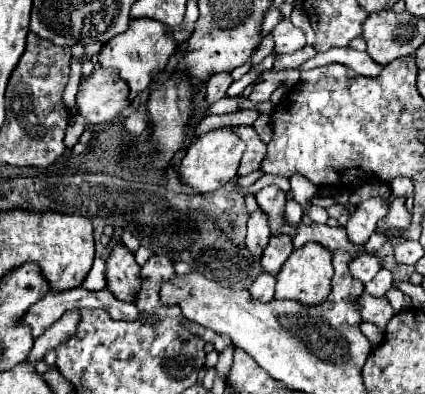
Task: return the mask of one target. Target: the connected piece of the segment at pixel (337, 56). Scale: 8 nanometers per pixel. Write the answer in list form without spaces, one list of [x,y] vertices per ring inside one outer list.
[[[332,47],[328,49],[326,53],[318,53],[314,59],[308,59],[306,63],[302,63],[298,67],[298,71],[306,71],[306,69],[312,69],[312,67],[320,67],[320,65],[326,65],[326,63],[344,63],[346,67],[354,69],[356,73],[360,75],[366,75],[366,77],[376,77],[380,75],[382,71],[382,65],[374,63],[370,59],[368,53],[358,53],[350,47]]]

